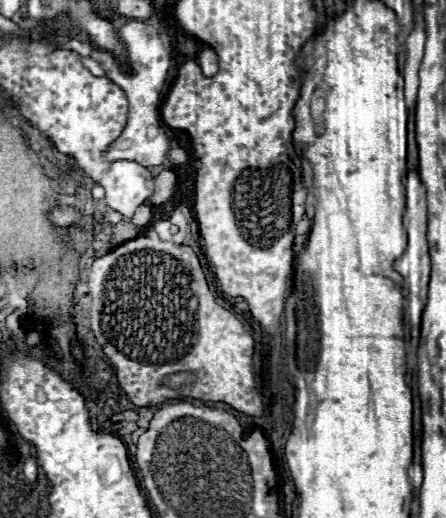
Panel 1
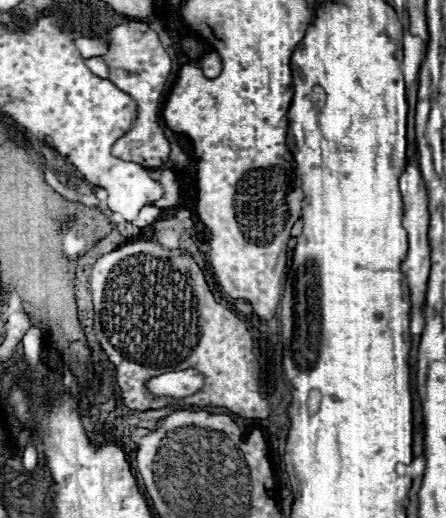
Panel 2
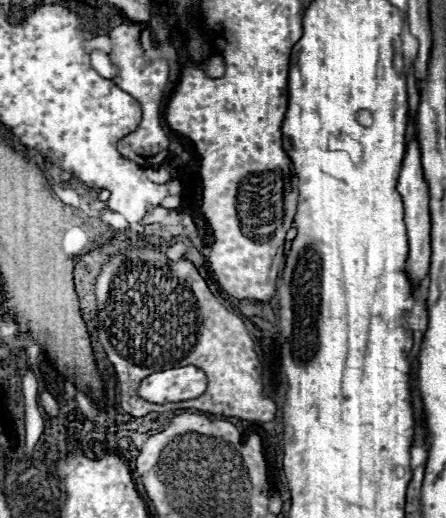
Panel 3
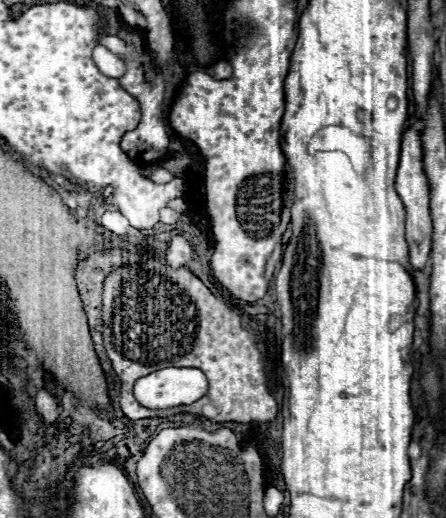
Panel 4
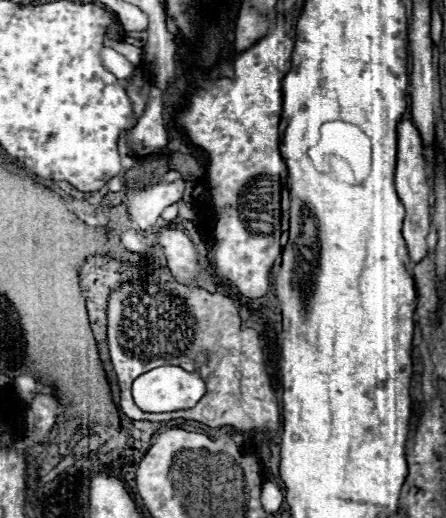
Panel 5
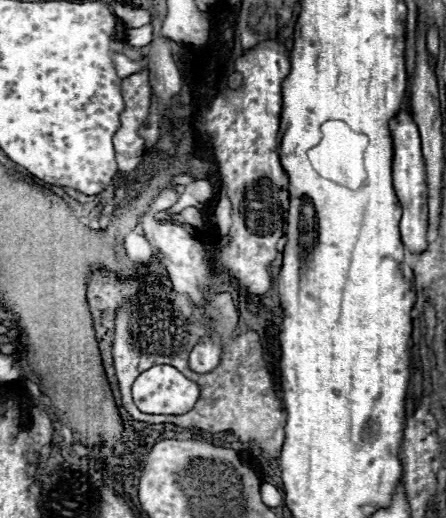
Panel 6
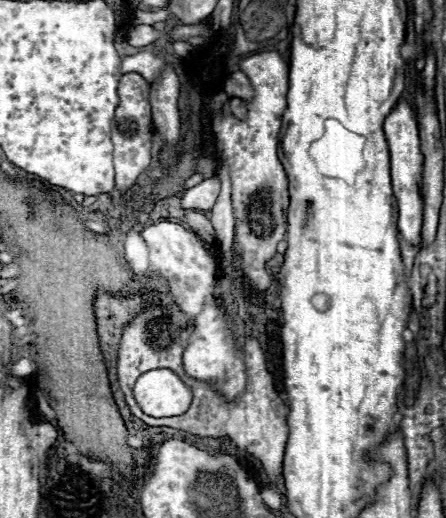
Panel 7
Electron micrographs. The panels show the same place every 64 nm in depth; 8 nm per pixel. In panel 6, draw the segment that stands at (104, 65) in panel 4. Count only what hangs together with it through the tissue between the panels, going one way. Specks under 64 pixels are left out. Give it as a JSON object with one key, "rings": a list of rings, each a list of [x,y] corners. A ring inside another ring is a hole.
{"rings":[[[146,58],[138,60],[138,62],[134,62],[134,60],[112,60],[112,62],[114,62],[114,68],[116,68],[116,72],[118,72],[120,78],[128,78],[128,74],[140,72],[140,70],[144,70],[146,64],[148,64]]]}

